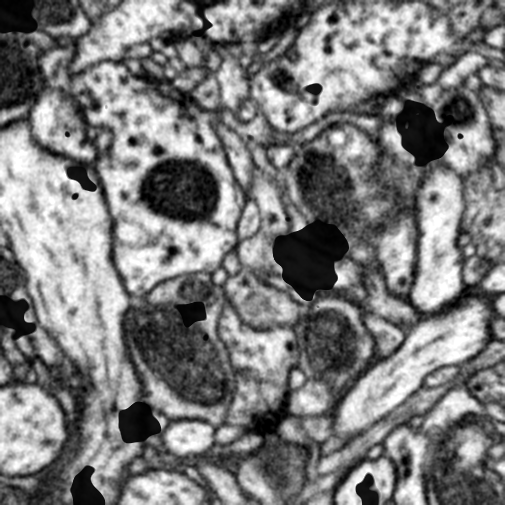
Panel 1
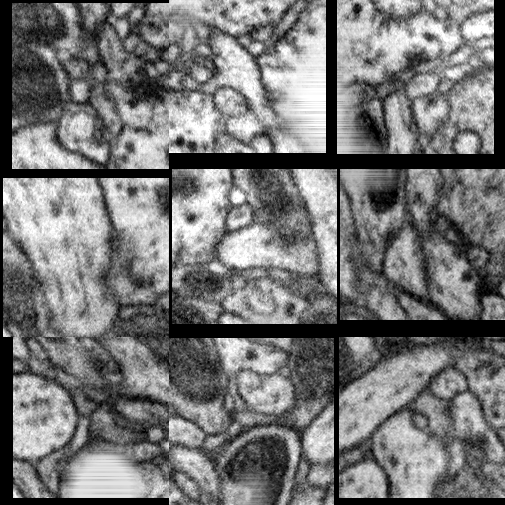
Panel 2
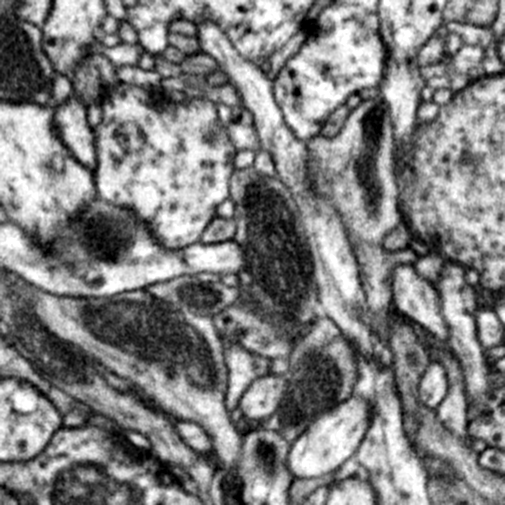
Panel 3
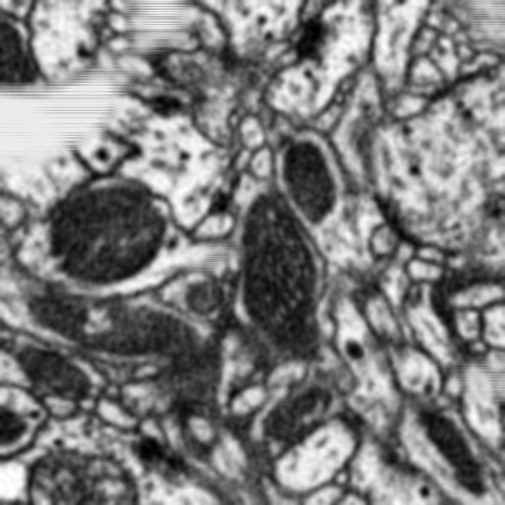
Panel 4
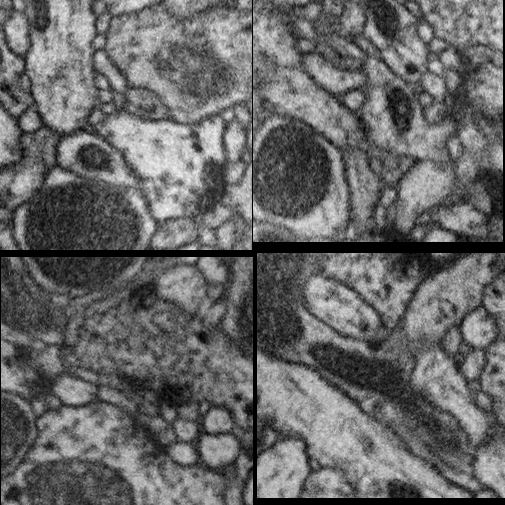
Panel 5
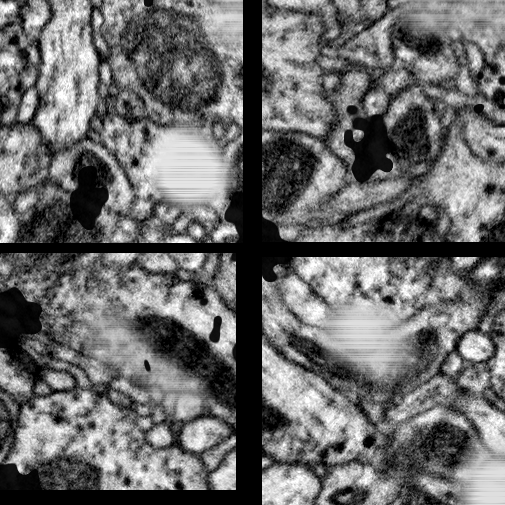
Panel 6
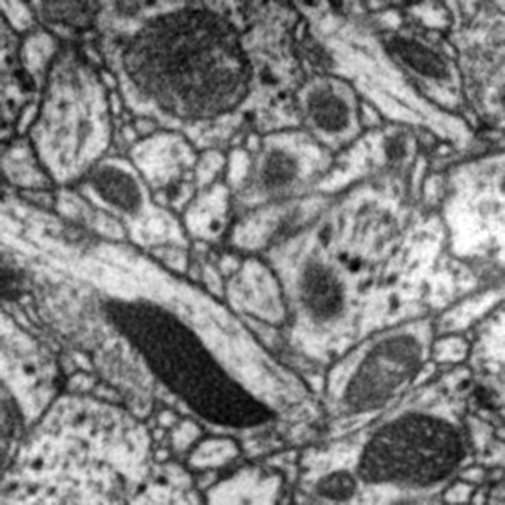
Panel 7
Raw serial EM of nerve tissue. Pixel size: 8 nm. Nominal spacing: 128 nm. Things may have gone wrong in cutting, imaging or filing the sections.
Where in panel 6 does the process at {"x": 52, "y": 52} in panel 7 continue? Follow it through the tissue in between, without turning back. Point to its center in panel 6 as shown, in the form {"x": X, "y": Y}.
{"x": 34, "y": 10}

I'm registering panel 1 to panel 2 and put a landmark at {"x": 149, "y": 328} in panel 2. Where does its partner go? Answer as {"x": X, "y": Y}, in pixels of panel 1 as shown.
{"x": 147, "y": 317}

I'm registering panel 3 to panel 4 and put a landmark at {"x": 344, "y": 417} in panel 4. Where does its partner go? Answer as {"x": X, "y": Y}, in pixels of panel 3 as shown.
{"x": 339, "y": 415}

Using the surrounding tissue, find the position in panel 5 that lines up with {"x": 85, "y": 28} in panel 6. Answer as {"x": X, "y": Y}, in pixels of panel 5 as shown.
{"x": 80, "y": 54}

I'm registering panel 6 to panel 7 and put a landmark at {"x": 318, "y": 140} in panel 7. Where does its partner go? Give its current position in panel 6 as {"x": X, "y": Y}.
{"x": 318, "y": 145}

